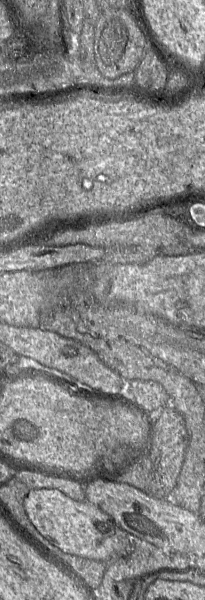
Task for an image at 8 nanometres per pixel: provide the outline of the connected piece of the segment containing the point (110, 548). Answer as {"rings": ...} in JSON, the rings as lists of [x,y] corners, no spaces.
{"rings":[[[31,489],[24,499],[24,509],[38,533],[67,554],[109,562],[132,550],[133,536],[87,500],[75,501],[56,489]]]}

